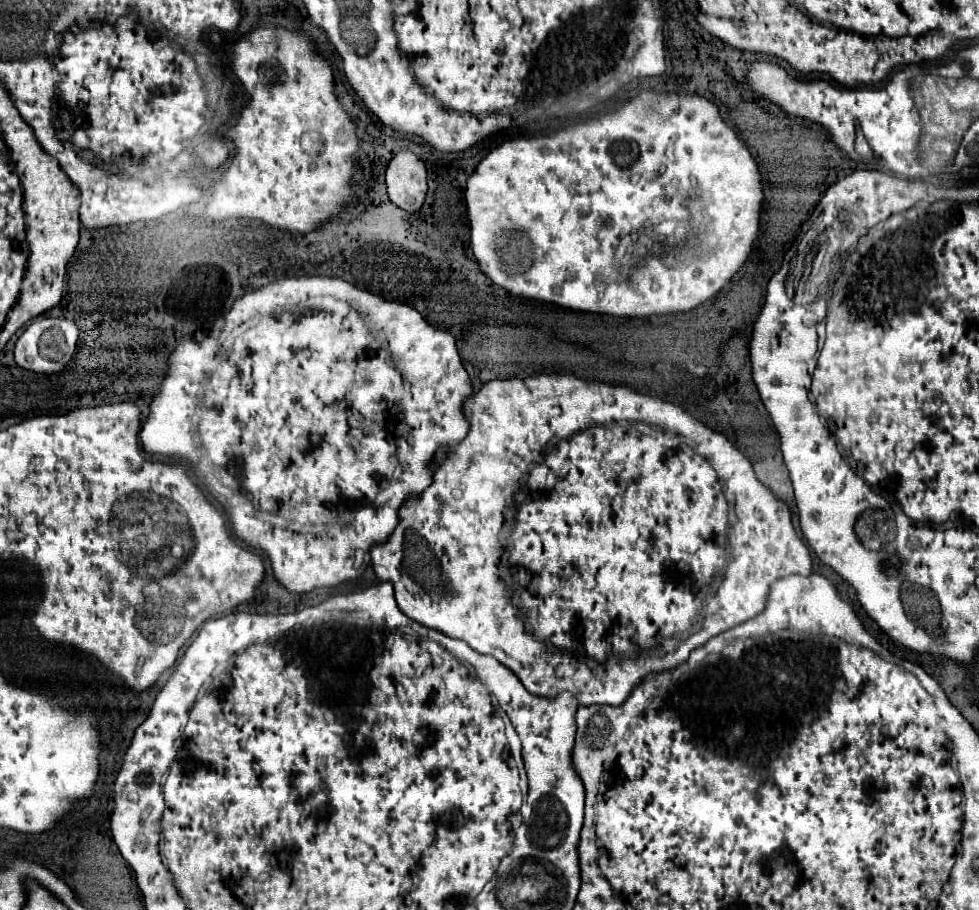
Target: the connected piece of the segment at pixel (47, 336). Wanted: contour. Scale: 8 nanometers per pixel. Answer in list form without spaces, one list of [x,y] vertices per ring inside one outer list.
[[[37,317],[31,321],[31,325],[23,331],[23,335],[15,343],[15,363],[21,369],[35,371],[35,373],[59,373],[65,369],[65,365],[71,361],[77,345],[79,329],[69,319],[53,319],[53,317]]]

